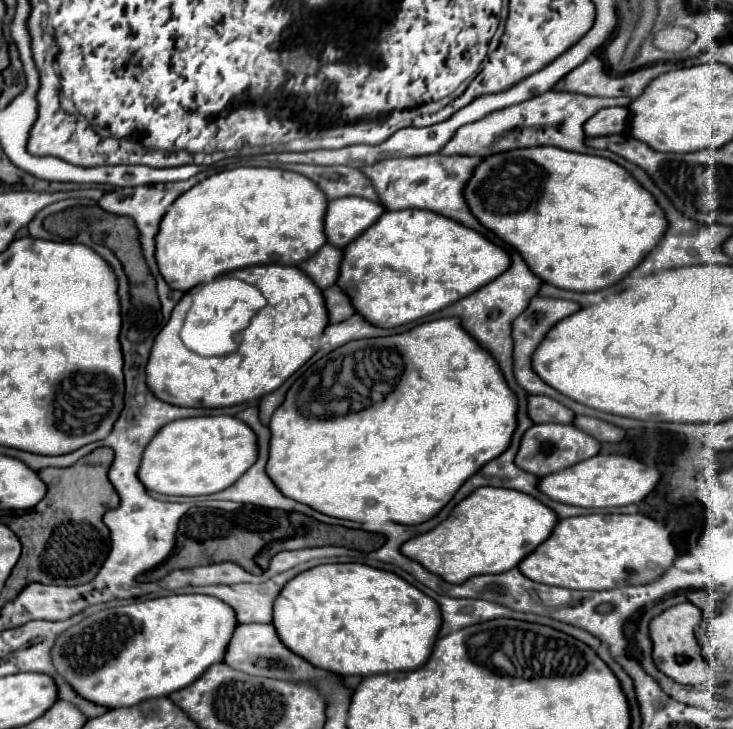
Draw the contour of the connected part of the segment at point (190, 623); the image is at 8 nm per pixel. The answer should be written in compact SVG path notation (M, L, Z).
M172 594L146 602L133 602L128 606L106 608L84 618L56 638L50 656L56 672L84 700L106 708L134 706L142 700L162 698L182 690L202 676L202 672L214 662L222 662L230 630L234 630L236 624L238 622L234 620L234 614L230 614L230 606L222 606L216 598L202 594Z

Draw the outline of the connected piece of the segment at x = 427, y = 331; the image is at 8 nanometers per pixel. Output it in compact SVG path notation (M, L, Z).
M440 318L418 324L402 334L386 338L368 338L348 342L328 356L314 362L302 376L294 380L286 392L286 400L270 418L270 454L266 464L266 474L274 486L288 498L306 504L326 516L354 520L354 522L396 522L404 526L414 526L436 516L456 494L456 490L474 476L486 462L498 458L510 444L512 432L516 430L516 398L512 390L504 384L494 358L486 350L478 350L478 342L458 326L458 318Z

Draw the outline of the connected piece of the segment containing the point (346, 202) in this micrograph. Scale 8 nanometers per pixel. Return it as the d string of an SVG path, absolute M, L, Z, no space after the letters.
M336 198L328 202L324 234L332 246L344 248L382 216L382 204L366 198Z

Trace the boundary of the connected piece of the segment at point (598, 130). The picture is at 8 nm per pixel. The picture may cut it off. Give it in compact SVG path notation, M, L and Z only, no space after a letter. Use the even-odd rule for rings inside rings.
M602 108L584 124L584 134L586 136L620 134L626 130L626 120L628 120L626 108Z

